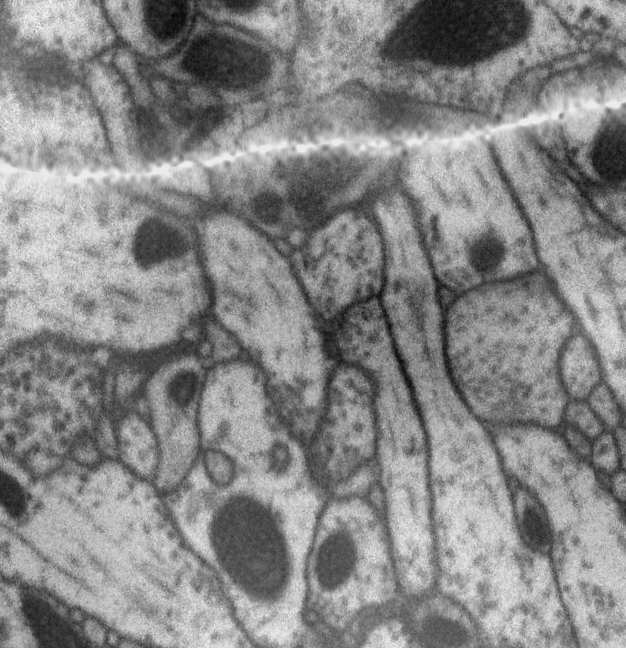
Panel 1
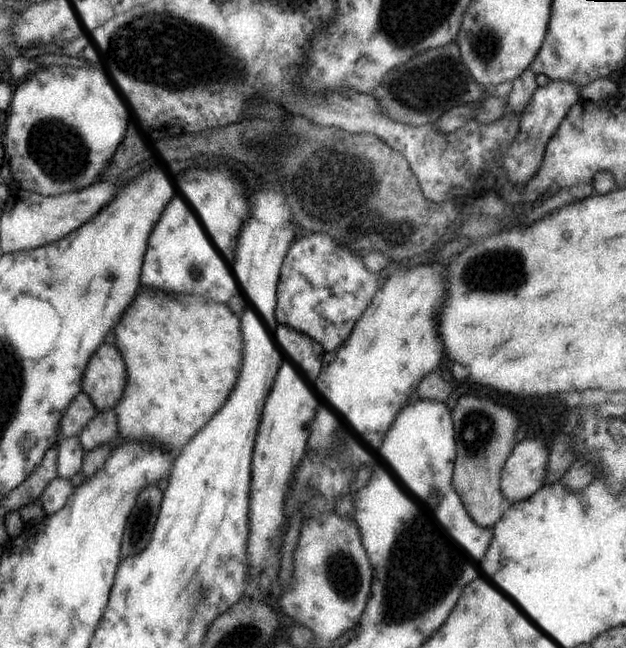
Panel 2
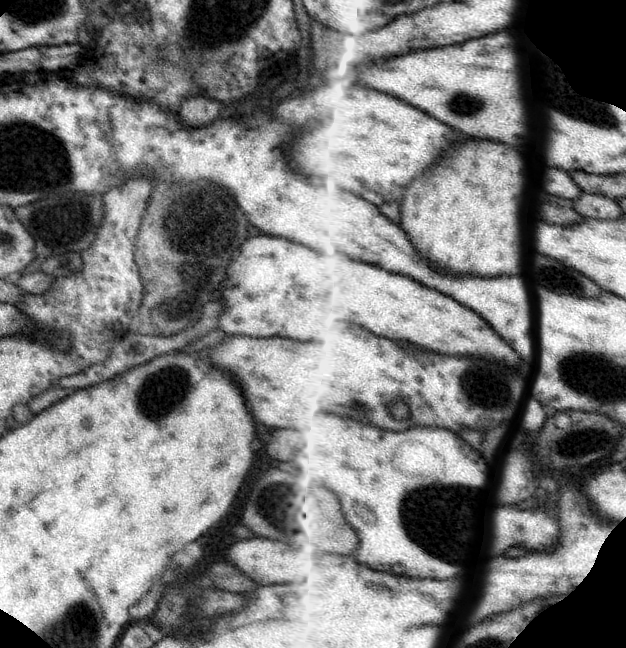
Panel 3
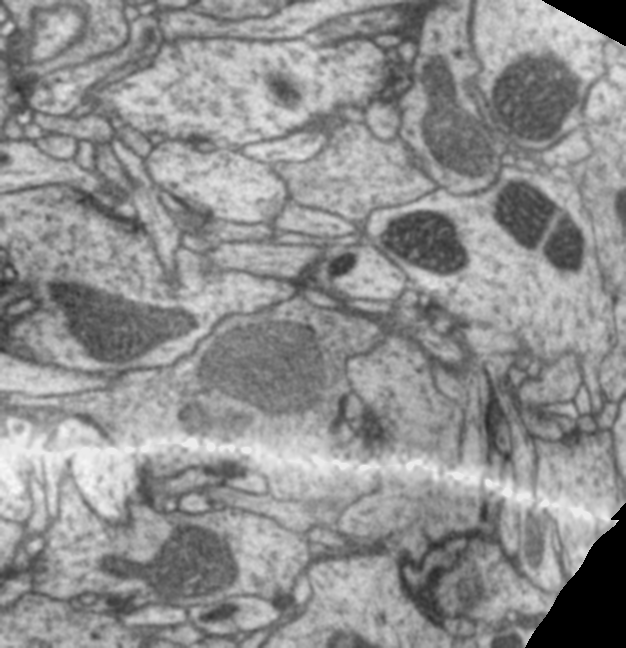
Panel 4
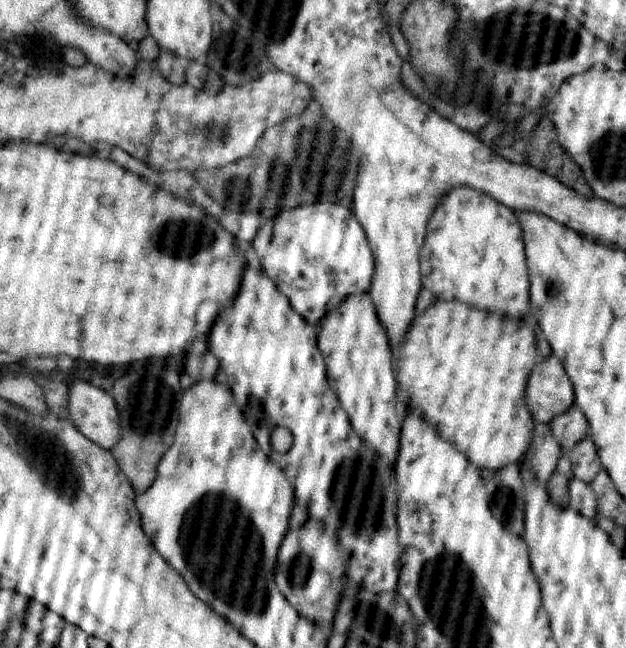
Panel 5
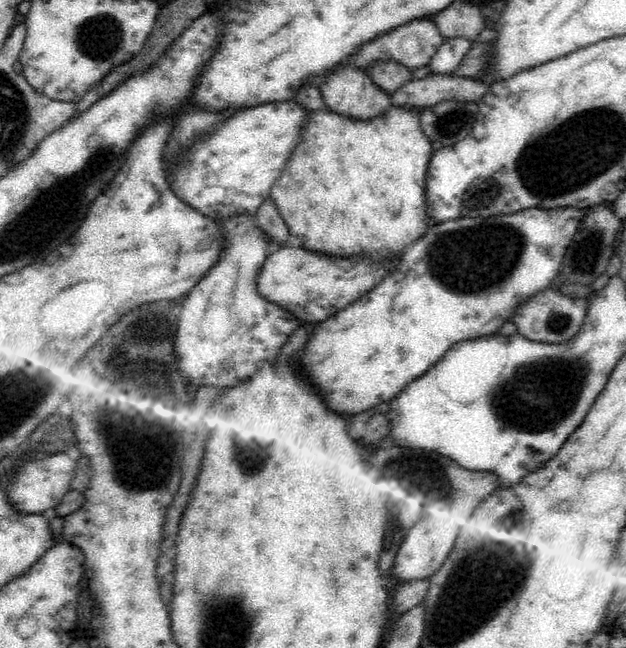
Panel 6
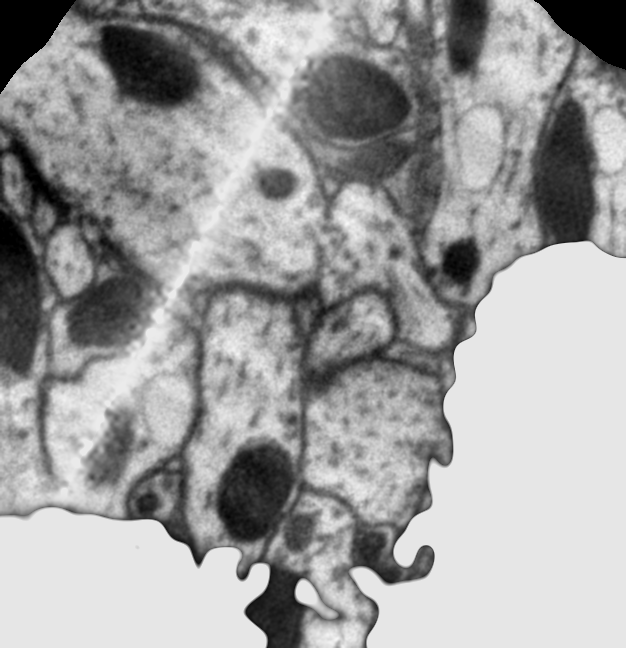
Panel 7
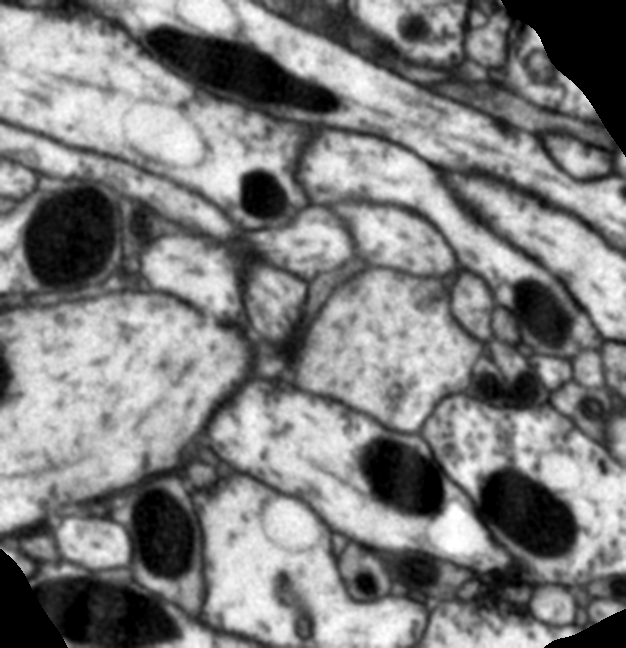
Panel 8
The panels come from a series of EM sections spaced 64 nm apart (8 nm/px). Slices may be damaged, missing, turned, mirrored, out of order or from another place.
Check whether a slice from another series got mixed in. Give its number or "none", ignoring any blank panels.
4

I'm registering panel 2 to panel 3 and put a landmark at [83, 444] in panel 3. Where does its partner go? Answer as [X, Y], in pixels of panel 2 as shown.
[581, 247]

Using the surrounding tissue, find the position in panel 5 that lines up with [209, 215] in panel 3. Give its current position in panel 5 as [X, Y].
[336, 161]

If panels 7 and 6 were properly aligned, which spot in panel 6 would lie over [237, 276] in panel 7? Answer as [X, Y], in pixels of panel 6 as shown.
[329, 406]

